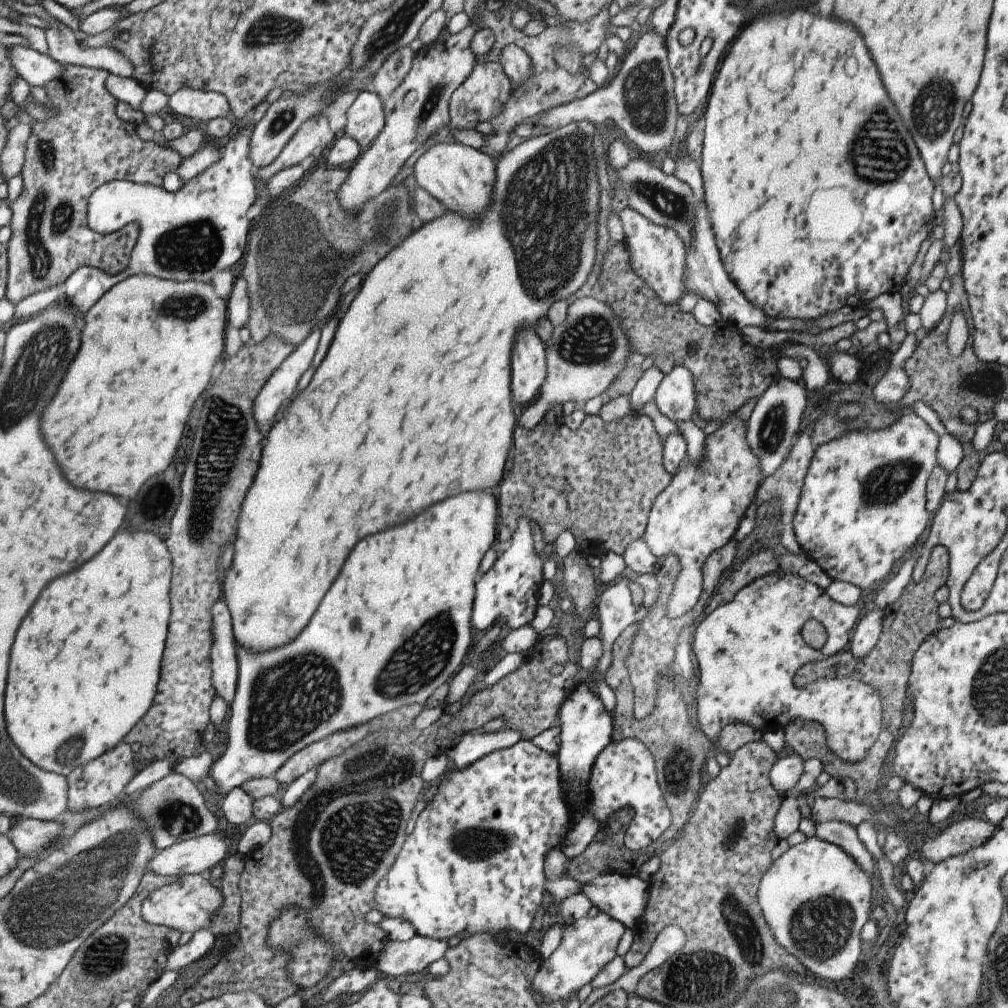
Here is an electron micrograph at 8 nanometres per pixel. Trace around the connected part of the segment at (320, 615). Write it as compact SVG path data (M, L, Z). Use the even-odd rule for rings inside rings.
M489 491L480 492L462 492L454 498L446 498L430 508L426 508L422 514L418 514L416 518L412 518L406 524L400 524L396 528L378 532L374 536L366 536L364 540L360 540L352 554L348 556L342 572L338 574L336 582L332 584L332 588L328 590L328 594L324 596L322 604L318 606L318 610L314 612L314 616L310 622L306 624L306 628L298 634L296 640L292 640L290 644L282 646L282 648L274 648L268 652L250 652L244 646L236 643L238 648L238 684L234 696L234 700L230 706L230 720L228 722L228 743L226 743L225 753L212 763L209 776L216 782L214 792L224 797L233 788L240 787L241 783L246 780L257 779L260 777L274 777L276 770L288 760L293 754L300 752L313 742L318 742L330 734L342 732L348 728L354 728L359 724L366 724L378 716L384 716L388 712L398 710L402 706L412 706L412 704L430 703L430 696L440 688L442 684L448 682L448 678L454 675L456 668L466 661L464 656L468 653L468 648L472 644L472 635L474 633L472 627L472 609L474 604L474 591L476 581L479 578L478 566L480 560L490 547L497 545L496 518L499 518L499 501ZM320 690L324 690L324 694L328 694L326 698L318 696L318 702L312 702L312 698L316 694L320 694Z

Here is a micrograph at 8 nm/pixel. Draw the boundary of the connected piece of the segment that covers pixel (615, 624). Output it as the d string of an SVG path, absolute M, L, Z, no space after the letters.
M620 576L616 582L601 589L597 607L597 619L601 624L601 635L604 654L600 658L600 666L590 672L588 680L598 682L598 676L606 676L610 664L612 664L612 644L624 630L634 623L642 620L649 611L645 604L636 606L634 604L630 589L630 580Z

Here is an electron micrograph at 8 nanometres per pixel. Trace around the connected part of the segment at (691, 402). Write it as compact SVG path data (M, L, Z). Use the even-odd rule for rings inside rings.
M679 364L665 373L658 385L655 402L658 410L672 422L691 420L696 416L694 377L688 367Z

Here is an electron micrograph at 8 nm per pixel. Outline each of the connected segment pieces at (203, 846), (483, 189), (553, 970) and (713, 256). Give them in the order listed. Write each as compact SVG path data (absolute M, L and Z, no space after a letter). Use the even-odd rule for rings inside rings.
M214 832L182 842L177 842L156 852L156 856L148 862L147 871L160 876L184 876L202 874L216 864L223 862L229 842L234 842L236 836L224 835L224 832Z
M441 137L428 143L426 152L415 164L414 177L418 186L434 196L444 207L464 217L478 217L491 204L495 182L496 160L469 145L456 144Z
M599 912L594 918L588 916L568 923L562 932L560 946L547 959L541 960L540 968L534 974L534 992L538 991L546 1004L570 1000L570 996L578 994L578 990L590 984L600 974L600 970L616 958L618 943L625 929L621 922L604 912Z
M697 202L696 225L693 231L693 241L686 246L686 270L684 270L684 284L686 293L696 292L700 299L710 300L720 311L721 320L728 325L734 325L739 331L746 326L756 326L756 328L766 329L772 324L772 319L768 318L760 308L752 306L749 300L744 298L744 294L736 288L730 280L726 269L722 264L719 255L715 236L709 221L708 211L705 204Z

